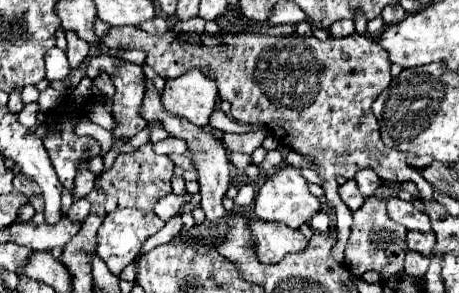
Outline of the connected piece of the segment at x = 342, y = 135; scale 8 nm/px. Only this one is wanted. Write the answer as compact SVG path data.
M97 20L95 22L95 34L103 40L103 44L111 50L131 50L139 48L147 52L147 64L165 80L181 76L183 70L191 68L201 68L205 74L209 74L211 80L217 82L219 96L221 100L227 100L231 104L231 116L237 122L243 124L259 124L267 126L273 136L277 136L277 128L283 130L283 144L287 144L293 152L305 156L317 166L317 172L323 180L323 190L327 202L333 204L335 214L339 214L337 220L337 244L333 248L333 258L343 262L343 252L349 240L349 230L351 230L351 210L341 202L337 194L337 176L355 176L363 168L371 168L377 172L381 182L415 182L423 198L433 200L433 186L427 184L427 180L409 168L405 164L405 154L399 152L387 152L385 144L381 142L379 136L379 124L373 116L371 104L375 102L377 94L381 94L387 84L391 82L391 72L389 72L389 58L387 52L373 42L373 38L361 36L361 34L351 34L345 38L329 38L325 42L309 38L309 42L303 42L299 36L283 38L283 36L271 36L271 34L177 34L173 30L167 30L165 34L153 36L147 34L139 28L133 26L123 26L123 28L111 28L105 22Z

